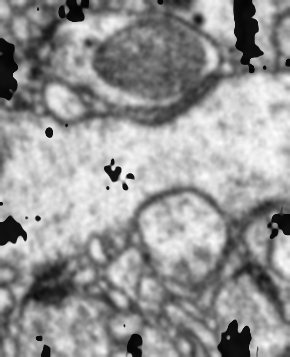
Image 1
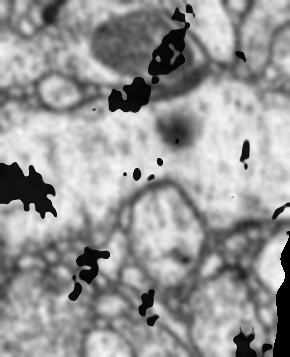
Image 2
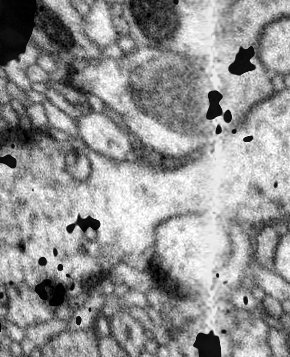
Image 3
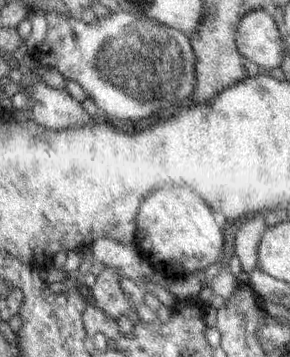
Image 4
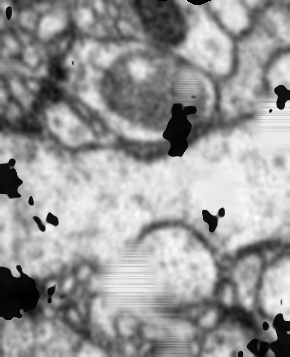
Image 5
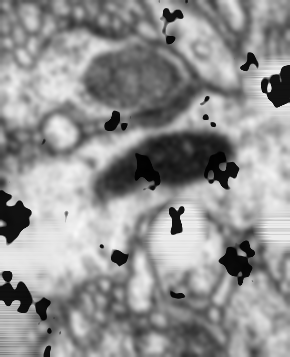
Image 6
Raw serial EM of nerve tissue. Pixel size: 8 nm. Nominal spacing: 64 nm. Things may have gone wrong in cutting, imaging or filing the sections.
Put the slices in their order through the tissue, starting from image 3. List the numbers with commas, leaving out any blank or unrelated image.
3, 4, 5, 1, 2, 6

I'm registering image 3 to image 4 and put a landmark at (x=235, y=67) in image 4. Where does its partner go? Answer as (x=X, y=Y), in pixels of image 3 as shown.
(x=265, y=80)

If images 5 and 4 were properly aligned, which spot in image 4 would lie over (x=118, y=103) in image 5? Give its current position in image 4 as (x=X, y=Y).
(x=103, y=76)

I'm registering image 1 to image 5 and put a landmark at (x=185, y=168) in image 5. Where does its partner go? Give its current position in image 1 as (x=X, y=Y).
(x=192, y=134)

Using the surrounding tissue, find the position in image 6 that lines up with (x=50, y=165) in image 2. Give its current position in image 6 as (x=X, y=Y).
(x=62, y=204)

